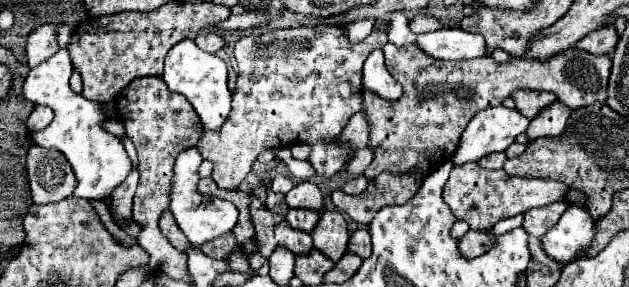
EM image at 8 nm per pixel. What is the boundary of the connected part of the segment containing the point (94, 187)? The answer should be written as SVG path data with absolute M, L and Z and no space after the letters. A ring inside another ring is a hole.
M63 24L59 28L61 50L55 56L51 56L47 62L39 64L37 68L31 68L31 72L27 74L25 86L23 86L23 94L27 100L31 100L35 104L49 106L55 112L53 122L45 130L35 132L33 138L39 146L55 148L61 154L65 154L65 158L69 160L69 164L77 176L77 182L79 182L73 196L87 198L87 200L101 200L105 196L111 196L111 192L127 178L127 174L131 170L131 160L123 148L121 138L115 134L109 134L103 128L103 124L113 116L113 110L117 106L111 102L107 102L107 104L89 102L81 94L73 94L69 88L73 66L71 66L69 54L65 54L67 52L65 46L71 40L71 32L73 32L73 28L67 24Z

